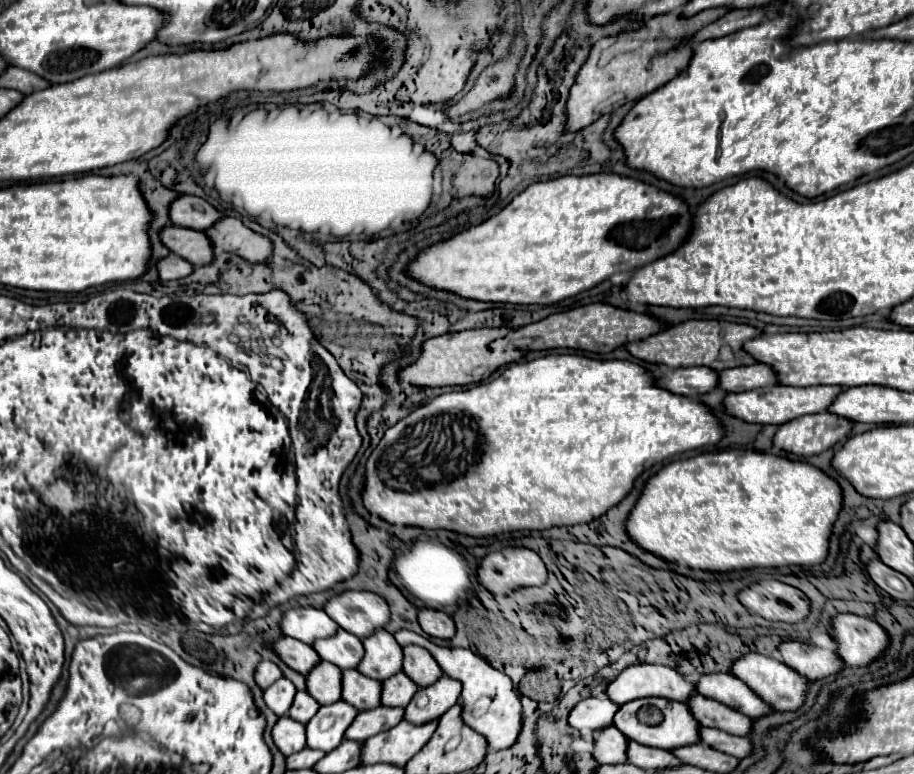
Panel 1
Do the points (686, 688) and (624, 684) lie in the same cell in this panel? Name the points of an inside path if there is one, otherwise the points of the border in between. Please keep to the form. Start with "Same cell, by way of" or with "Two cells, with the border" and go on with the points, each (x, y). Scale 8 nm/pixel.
Same cell, by way of (674, 682)

